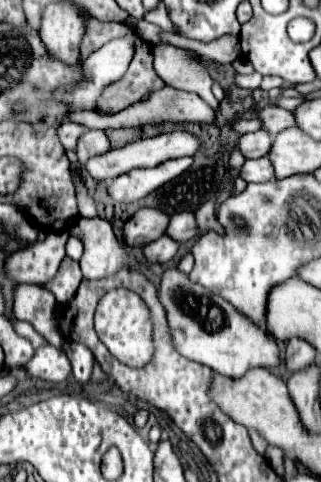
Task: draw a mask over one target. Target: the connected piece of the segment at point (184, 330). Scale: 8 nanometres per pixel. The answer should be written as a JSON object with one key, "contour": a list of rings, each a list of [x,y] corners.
{"contour":[[[178,268],[162,272],[158,300],[166,310],[174,348],[184,358],[200,362],[214,372],[230,378],[238,378],[250,368],[270,368],[278,364],[280,348],[266,330],[258,328],[250,318],[242,316],[238,310],[234,310],[234,306],[230,306],[230,302],[226,302],[218,294],[192,282],[188,274],[180,272]]]}

